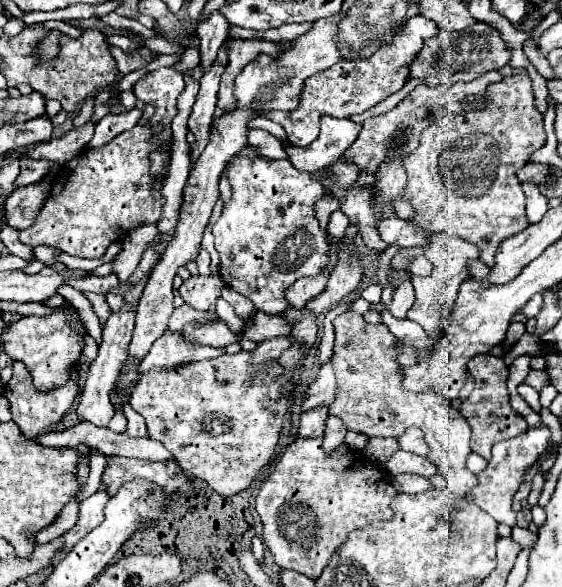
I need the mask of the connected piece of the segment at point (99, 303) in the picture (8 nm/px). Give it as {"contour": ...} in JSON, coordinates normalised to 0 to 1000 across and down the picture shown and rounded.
{"contour":[[[148,497],[148,501],[160,511],[162,520],[167,525],[167,532],[176,542],[178,552],[183,557],[199,533],[187,513],[187,504],[164,497]]]}

